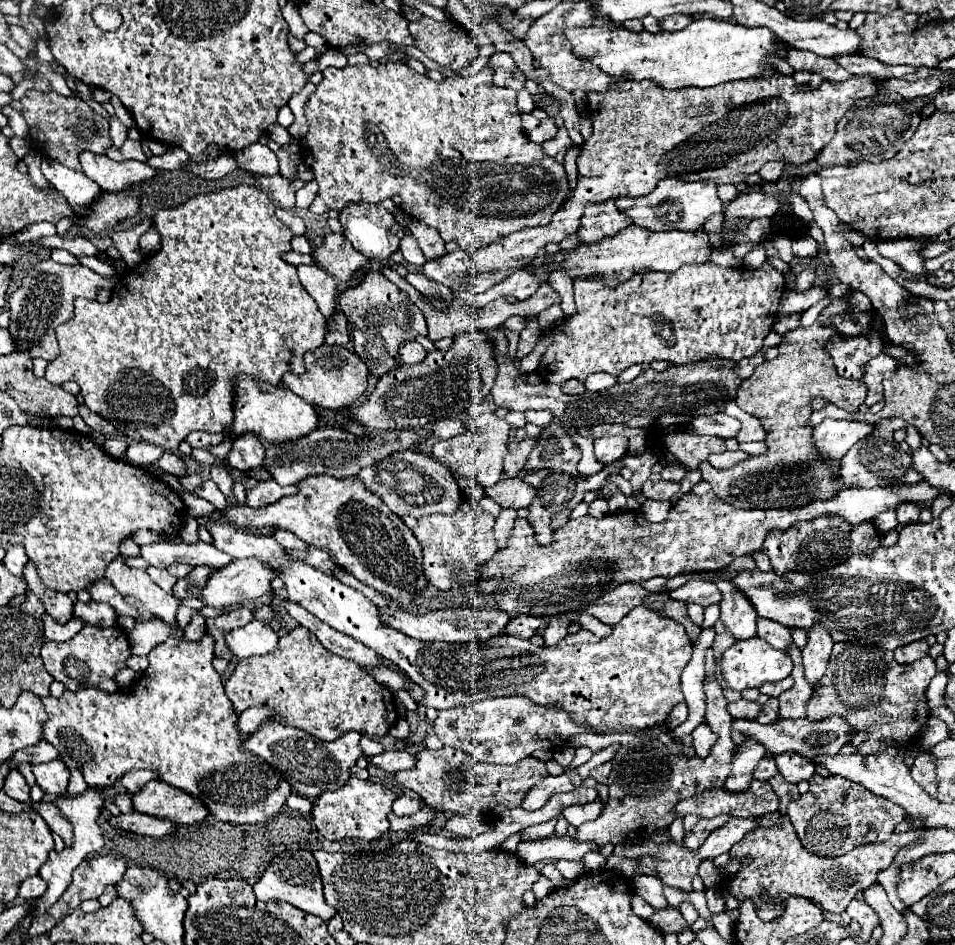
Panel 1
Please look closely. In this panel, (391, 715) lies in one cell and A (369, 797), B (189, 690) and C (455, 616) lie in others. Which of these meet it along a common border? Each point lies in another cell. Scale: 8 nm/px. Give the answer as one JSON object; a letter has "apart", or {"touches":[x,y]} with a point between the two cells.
{"A":"apart","B":{"touches":[229,700]},"C":"apart"}

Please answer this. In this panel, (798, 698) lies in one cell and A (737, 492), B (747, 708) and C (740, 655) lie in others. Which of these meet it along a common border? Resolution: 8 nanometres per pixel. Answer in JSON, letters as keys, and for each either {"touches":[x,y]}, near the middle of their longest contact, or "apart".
{"A":"apart","B":"apart","C":{"touches":[790,660]}}

